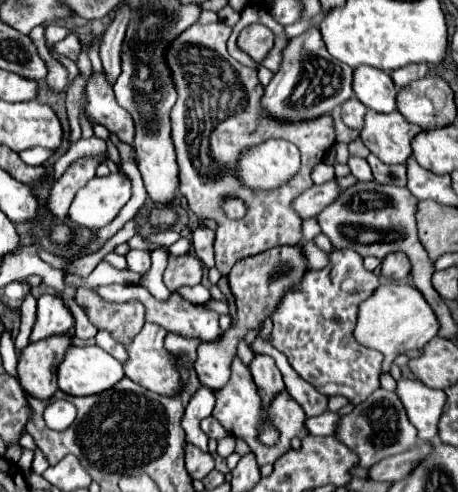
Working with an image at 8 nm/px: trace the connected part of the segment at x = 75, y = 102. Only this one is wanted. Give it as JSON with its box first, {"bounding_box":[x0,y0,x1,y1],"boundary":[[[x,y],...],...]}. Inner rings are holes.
{"bounding_box":[66,72,84,144],"boundary":[[[82,72],[74,78],[72,86],[66,90],[66,112],[68,112],[68,122],[70,122],[70,144],[76,144],[80,140],[80,116],[82,116],[82,92],[84,92],[84,76]]]}

